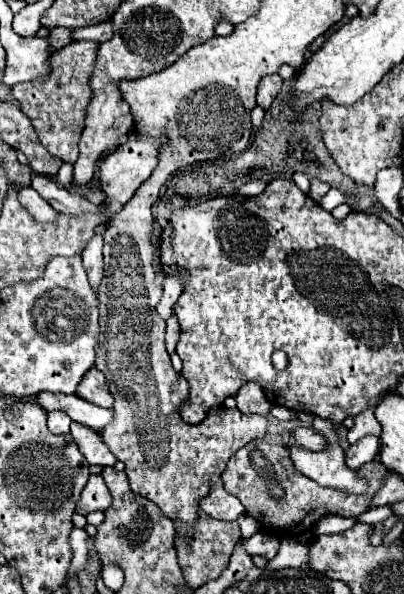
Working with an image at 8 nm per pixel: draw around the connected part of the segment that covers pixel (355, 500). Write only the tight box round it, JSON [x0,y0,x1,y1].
[222,440,386,538]

